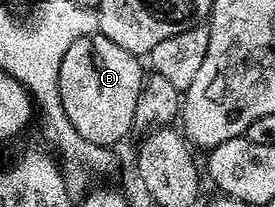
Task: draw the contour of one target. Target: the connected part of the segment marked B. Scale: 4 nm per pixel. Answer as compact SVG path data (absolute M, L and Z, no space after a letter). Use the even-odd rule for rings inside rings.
M89 34L68 52L64 52L64 60L60 64L60 76L58 77L58 95L64 104L64 112L68 112L68 120L72 120L72 128L84 136L84 140L92 140L97 146L117 147L117 142L134 128L134 117L136 116L136 100L140 100L142 83L144 81L144 66L140 63L139 55L120 48L120 44L112 44L108 36L103 34Z

